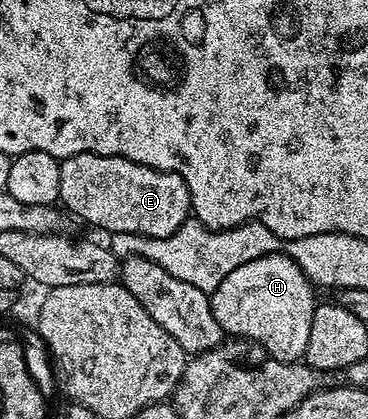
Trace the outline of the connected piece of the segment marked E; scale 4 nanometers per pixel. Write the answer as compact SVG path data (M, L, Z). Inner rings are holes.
M79 153L63 158L58 187L59 204L69 214L72 212L74 216L105 229L108 235L130 233L162 239L181 229L193 212L192 196L178 174L134 163L125 157Z

